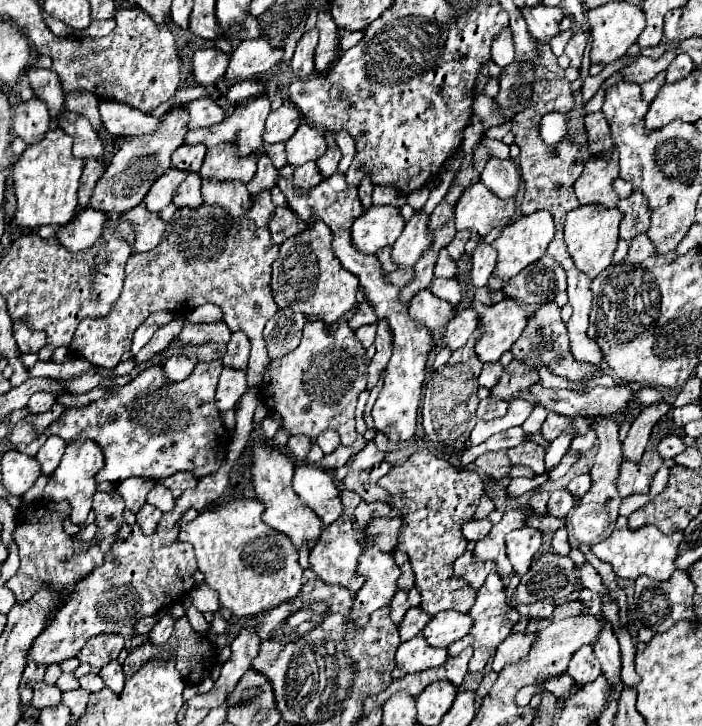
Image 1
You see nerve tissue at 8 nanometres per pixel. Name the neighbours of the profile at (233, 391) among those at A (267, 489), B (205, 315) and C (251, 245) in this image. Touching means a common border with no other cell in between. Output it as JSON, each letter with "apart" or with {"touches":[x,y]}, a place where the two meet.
{"A":"apart","B":"apart","C":{"touches":[246,378]}}

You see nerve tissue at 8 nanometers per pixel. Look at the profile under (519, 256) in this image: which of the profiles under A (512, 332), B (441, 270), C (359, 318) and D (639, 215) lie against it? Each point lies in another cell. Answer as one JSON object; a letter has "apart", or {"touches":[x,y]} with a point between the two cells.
{"A":"apart","B":"apart","C":"apart","D":"apart"}

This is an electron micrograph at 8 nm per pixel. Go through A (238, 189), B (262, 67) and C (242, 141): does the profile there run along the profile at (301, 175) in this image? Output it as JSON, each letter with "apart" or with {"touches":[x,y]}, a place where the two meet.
{"A":"apart","B":"apart","C":"apart"}

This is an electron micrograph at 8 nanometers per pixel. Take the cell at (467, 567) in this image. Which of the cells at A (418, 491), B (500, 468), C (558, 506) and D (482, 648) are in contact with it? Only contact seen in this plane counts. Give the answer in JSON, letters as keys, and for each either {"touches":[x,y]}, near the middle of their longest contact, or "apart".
{"A":{"touches":[461,576]},"B":"apart","C":"apart","D":{"touches":[485,578]}}

